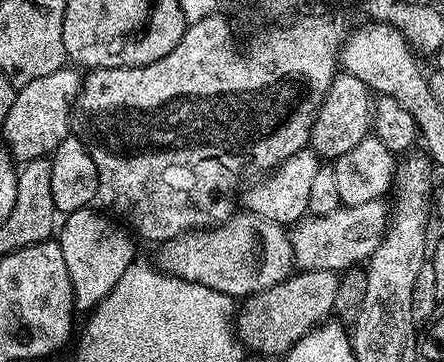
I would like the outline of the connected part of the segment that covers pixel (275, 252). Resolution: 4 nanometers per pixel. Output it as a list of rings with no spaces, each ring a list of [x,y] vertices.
[[[246,211],[232,212],[225,221],[220,221],[210,227],[190,229],[180,236],[183,239],[183,276],[181,279],[201,283],[201,287],[209,287],[232,299],[246,299],[255,293],[265,291],[287,280],[293,272],[288,230],[269,219],[261,219]]]

